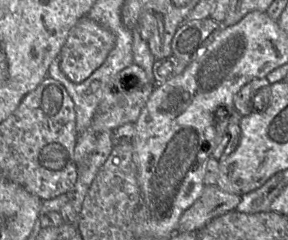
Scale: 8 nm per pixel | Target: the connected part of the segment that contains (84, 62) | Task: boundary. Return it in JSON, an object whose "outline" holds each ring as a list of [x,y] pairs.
{"outline":[[[85,16],[72,28],[60,52],[60,69],[73,83],[86,80],[114,48],[115,35]]]}

